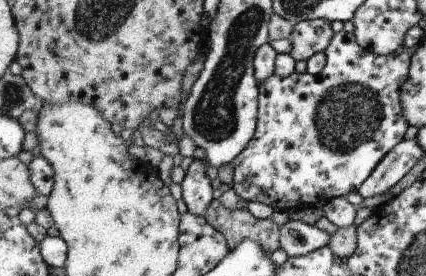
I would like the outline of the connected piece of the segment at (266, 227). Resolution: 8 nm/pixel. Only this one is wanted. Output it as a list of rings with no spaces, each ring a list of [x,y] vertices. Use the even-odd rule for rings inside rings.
[[[214,199],[205,217],[227,238],[231,249],[245,240],[257,241],[268,255],[281,248],[282,226],[271,219],[256,218],[248,208],[226,208],[220,200]]]

